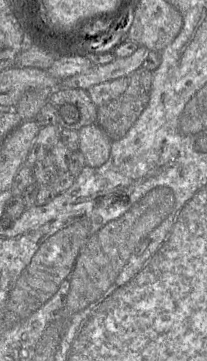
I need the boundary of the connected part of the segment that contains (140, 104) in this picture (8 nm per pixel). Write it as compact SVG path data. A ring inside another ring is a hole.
M141 67L129 76L125 92L110 102L97 107L98 124L112 141L126 135L146 108L153 81L153 72Z

